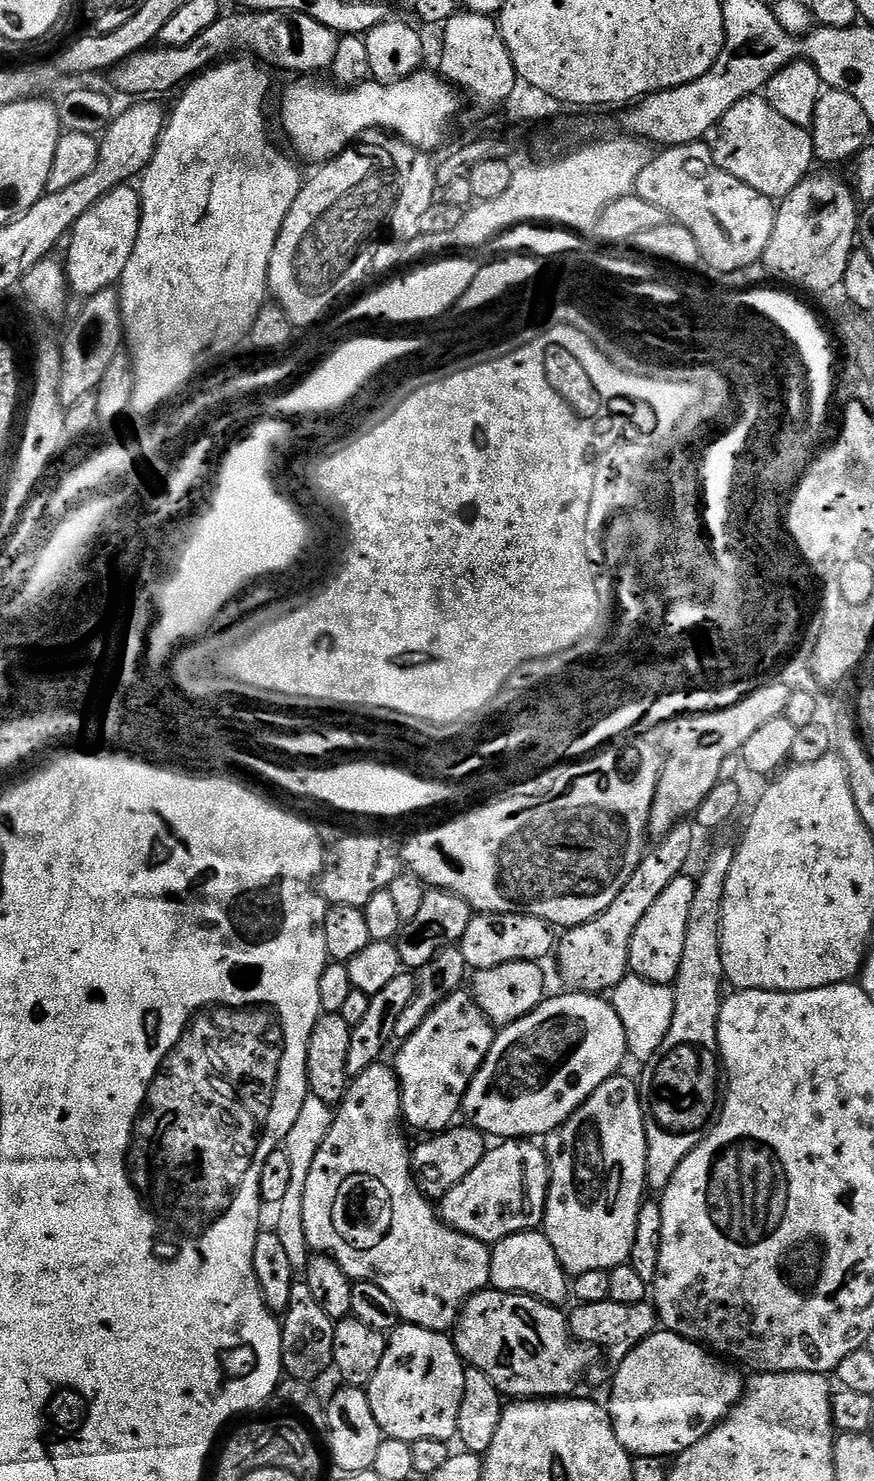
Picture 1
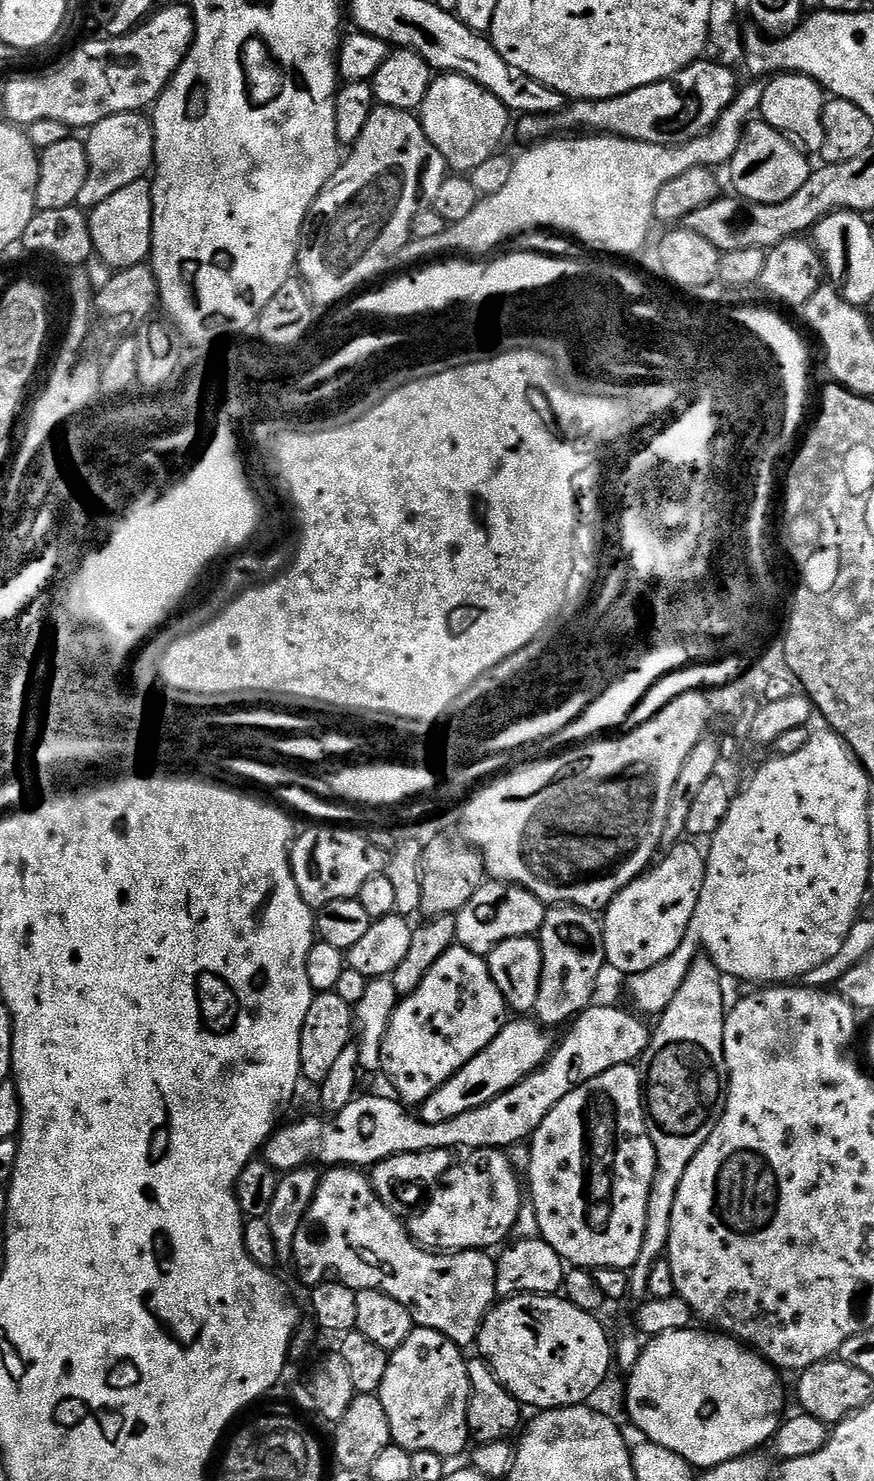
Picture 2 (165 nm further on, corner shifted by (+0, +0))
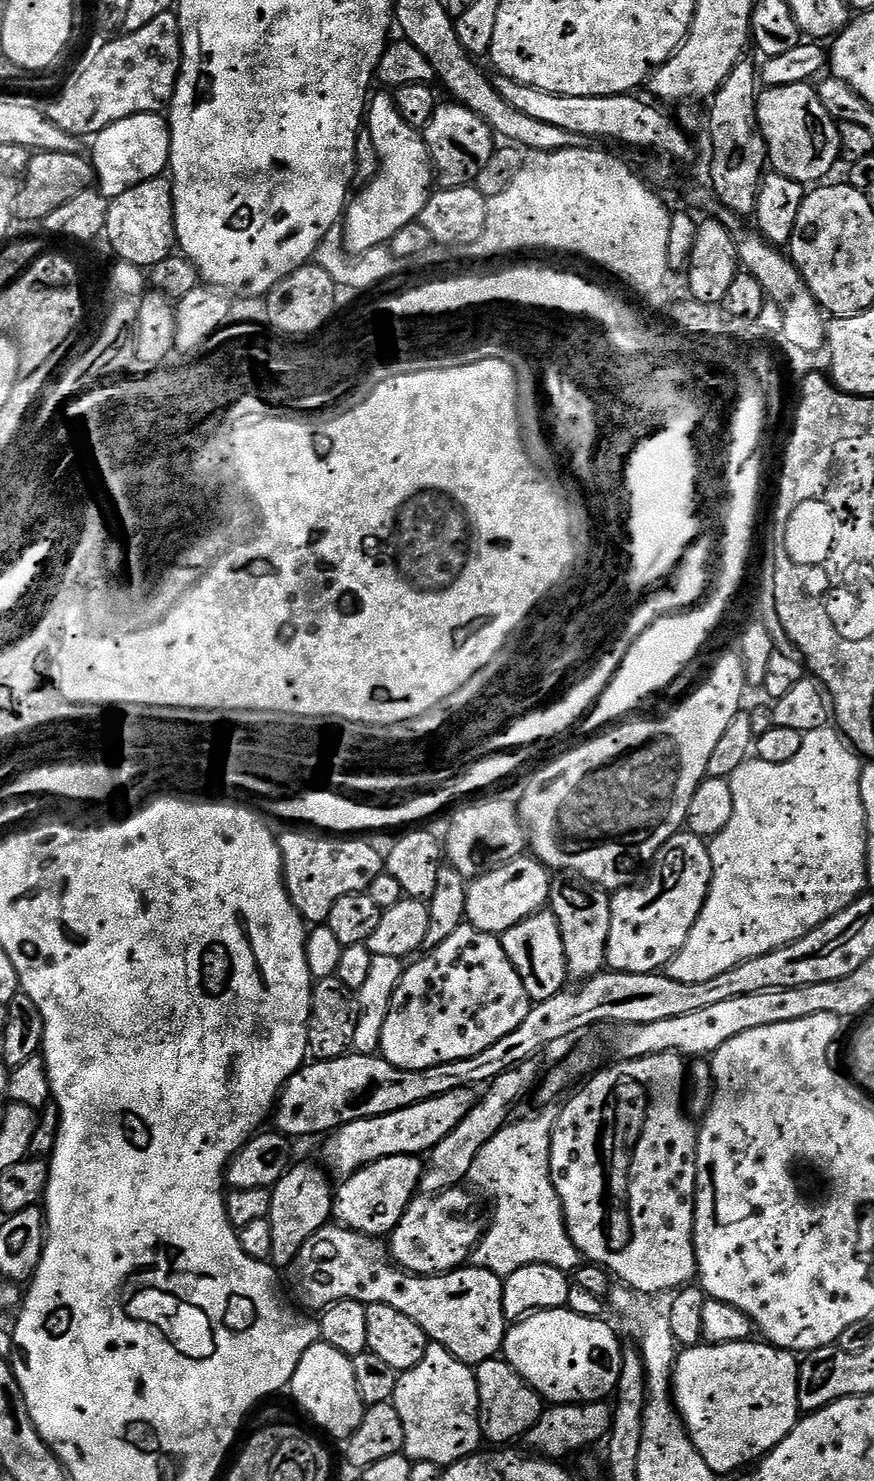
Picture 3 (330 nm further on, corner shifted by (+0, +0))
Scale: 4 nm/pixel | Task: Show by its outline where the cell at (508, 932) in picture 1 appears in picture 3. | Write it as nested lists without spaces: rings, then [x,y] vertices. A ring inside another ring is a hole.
[[[528,854],[503,864],[500,868],[485,871],[467,885],[468,897],[465,902],[467,923],[473,924],[483,932],[503,934],[506,930],[518,926],[518,922],[541,911],[549,903],[553,881],[553,873]]]

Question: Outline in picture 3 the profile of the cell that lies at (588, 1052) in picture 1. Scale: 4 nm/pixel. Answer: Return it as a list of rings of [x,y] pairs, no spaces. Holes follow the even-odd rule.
[[[459,1088],[450,1090],[450,1094],[438,1094],[438,1098],[418,1102],[406,1110],[394,1110],[394,1114],[382,1114],[378,1118],[343,1124],[336,1129],[331,1137],[332,1144],[326,1145],[324,1152],[332,1159],[340,1178],[353,1176],[358,1169],[382,1158],[428,1154],[466,1118],[477,1099],[473,1089]]]

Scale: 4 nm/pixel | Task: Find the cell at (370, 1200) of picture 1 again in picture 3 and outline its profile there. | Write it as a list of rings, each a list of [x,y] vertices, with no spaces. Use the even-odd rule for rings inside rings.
[[[325,1226],[319,1228],[302,1246],[302,1250],[291,1261],[288,1276],[292,1279],[292,1288],[300,1295],[299,1303],[305,1309],[317,1308],[323,1310],[331,1304],[343,1300],[353,1300],[362,1305],[385,1304],[394,1306],[394,1310],[402,1310],[406,1318],[418,1322],[422,1330],[434,1344],[440,1344],[454,1358],[462,1363],[475,1366],[495,1360],[501,1355],[504,1347],[504,1334],[510,1327],[510,1322],[504,1317],[502,1294],[504,1281],[490,1270],[475,1266],[461,1266],[452,1272],[443,1272],[441,1276],[415,1276],[412,1272],[405,1272],[392,1259],[389,1249],[383,1239],[367,1236],[343,1226]]]

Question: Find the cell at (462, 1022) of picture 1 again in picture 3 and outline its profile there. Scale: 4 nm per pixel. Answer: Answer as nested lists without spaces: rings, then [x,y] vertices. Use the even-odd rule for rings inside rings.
[[[463,922],[446,942],[425,951],[405,967],[386,1014],[386,1026],[382,1026],[379,1055],[401,1070],[415,1072],[442,1066],[442,1062],[474,1058],[474,1054],[482,1054],[482,1050],[494,1046],[498,1038],[506,1038],[506,1034],[518,1030],[533,1003],[530,994],[526,994],[526,986],[522,986],[522,978],[518,978],[518,970],[514,970],[514,962],[506,954],[503,939],[497,933],[483,932]]]

